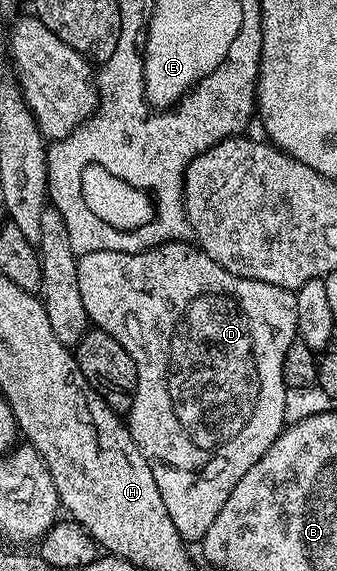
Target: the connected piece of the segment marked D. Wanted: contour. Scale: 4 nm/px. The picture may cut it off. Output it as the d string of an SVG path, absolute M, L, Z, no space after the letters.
M189 241L163 243L148 251L92 251L80 256L77 261L79 273L79 294L83 296L83 305L89 314L89 322L98 331L111 333L123 349L135 361L137 370L137 392L135 401L127 413L127 426L135 445L139 445L139 453L151 465L151 473L155 477L155 485L159 485L159 493L163 497L163 505L167 505L167 513L171 513L171 521L175 521L175 529L179 529L186 544L197 545L204 539L207 529L215 525L215 517L219 517L219 509L231 497L231 489L239 485L243 473L271 449L271 445L281 436L287 424L285 422L285 392L283 381L283 356L297 338L297 305L296 294L290 288L271 285L267 281L255 281L247 277L235 277L235 273L227 273L223 265L211 261L207 253Z

